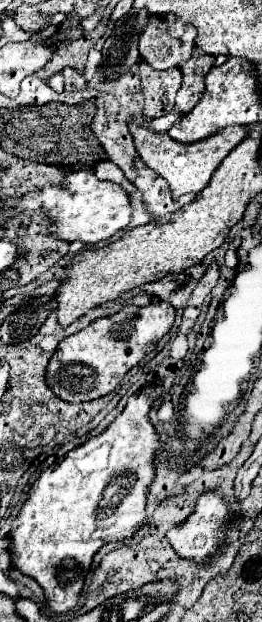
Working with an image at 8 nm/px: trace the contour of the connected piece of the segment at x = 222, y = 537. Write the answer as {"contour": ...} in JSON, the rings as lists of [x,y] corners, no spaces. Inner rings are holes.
{"contour":[[[206,491],[200,495],[200,499],[194,507],[194,513],[182,525],[172,527],[166,533],[166,537],[172,545],[172,549],[178,553],[178,557],[204,565],[204,561],[210,561],[210,557],[214,557],[216,553],[220,553],[226,547],[226,539],[228,539],[226,531],[234,525],[236,519],[242,519],[242,517],[238,513],[230,511],[226,499],[218,491]]]}

